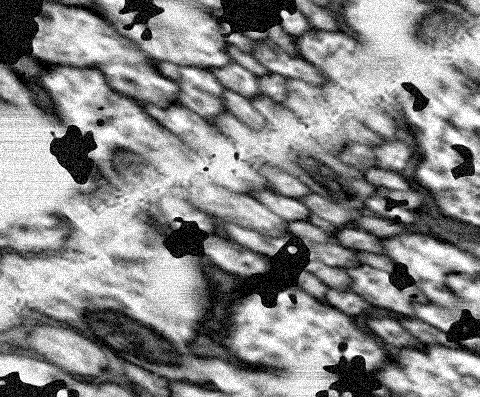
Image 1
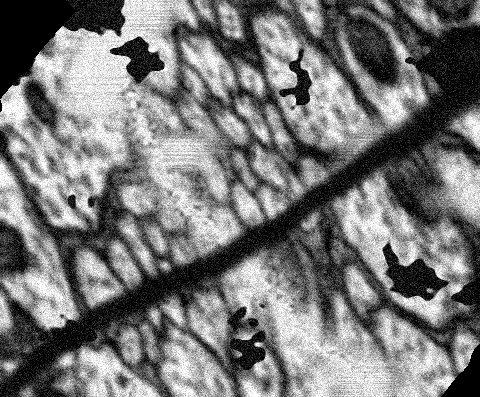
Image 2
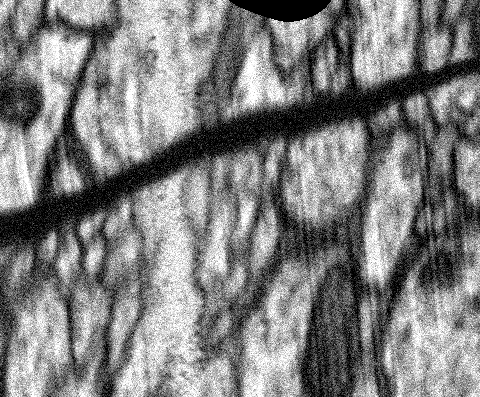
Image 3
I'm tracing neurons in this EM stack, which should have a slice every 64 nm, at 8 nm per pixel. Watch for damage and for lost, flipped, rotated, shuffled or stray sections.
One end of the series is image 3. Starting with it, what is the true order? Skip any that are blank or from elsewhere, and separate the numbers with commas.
3, 1, 2

